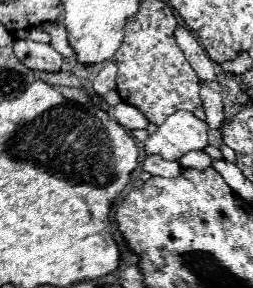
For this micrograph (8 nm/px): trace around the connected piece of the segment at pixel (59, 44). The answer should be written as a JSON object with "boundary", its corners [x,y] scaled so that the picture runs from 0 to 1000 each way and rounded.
{"boundary":[[[186,76],[186,83],[170,83],[170,97],[194,111],[194,125],[202,125],[202,160],[241,188],[241,194],[257,194],[257,201],[281,201],[296,181],[289,181],[289,167],[281,167],[281,153],[265,146],[265,111],[257,111],[257,97],[241,90],[241,83],[225,83],[225,76]]]}

